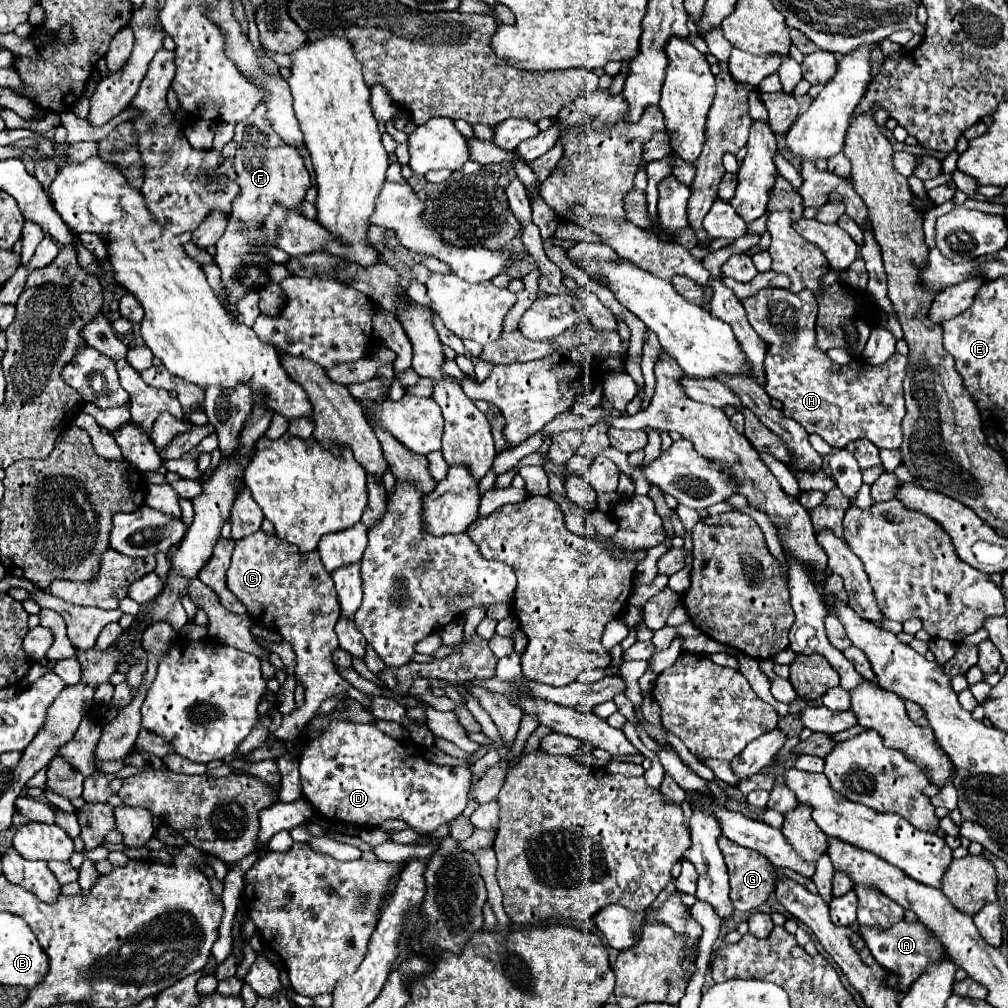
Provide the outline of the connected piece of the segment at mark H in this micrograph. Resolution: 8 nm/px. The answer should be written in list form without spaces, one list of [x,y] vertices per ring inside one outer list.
[[[762,289],[754,297],[742,301],[750,325],[766,343],[766,393],[772,399],[780,399],[784,403],[784,415],[798,421],[808,433],[820,435],[832,447],[846,447],[850,441],[868,439],[876,447],[882,449],[898,449],[902,443],[900,423],[906,415],[904,407],[904,389],[902,381],[908,369],[908,357],[894,353],[882,365],[866,365],[864,359],[852,359],[848,365],[836,365],[830,357],[816,347],[816,313],[818,303],[810,289],[802,289],[800,293],[792,293],[788,289]]]

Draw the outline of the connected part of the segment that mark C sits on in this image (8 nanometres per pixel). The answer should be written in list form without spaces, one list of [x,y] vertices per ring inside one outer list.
[[[258,531],[246,539],[236,541],[232,565],[226,573],[226,585],[246,605],[246,611],[256,625],[276,631],[282,641],[292,645],[296,653],[294,679],[302,683],[306,703],[298,711],[292,711],[284,717],[282,727],[276,731],[276,739],[296,741],[302,727],[330,697],[338,699],[340,695],[348,695],[356,699],[365,710],[368,709],[368,696],[342,679],[332,663],[332,653],[338,649],[334,625],[340,619],[340,605],[332,577],[324,571],[316,551],[300,553],[294,545]]]

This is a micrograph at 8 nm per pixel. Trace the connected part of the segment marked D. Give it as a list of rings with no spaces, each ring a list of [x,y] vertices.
[[[332,721],[330,729],[326,729],[318,739],[304,743],[304,751],[298,761],[304,797],[330,821],[348,821],[364,829],[373,829],[386,819],[402,819],[416,833],[430,835],[438,829],[438,825],[456,819],[468,803],[468,787],[472,777],[468,767],[432,765],[416,751],[416,745],[396,741],[374,725]]]

